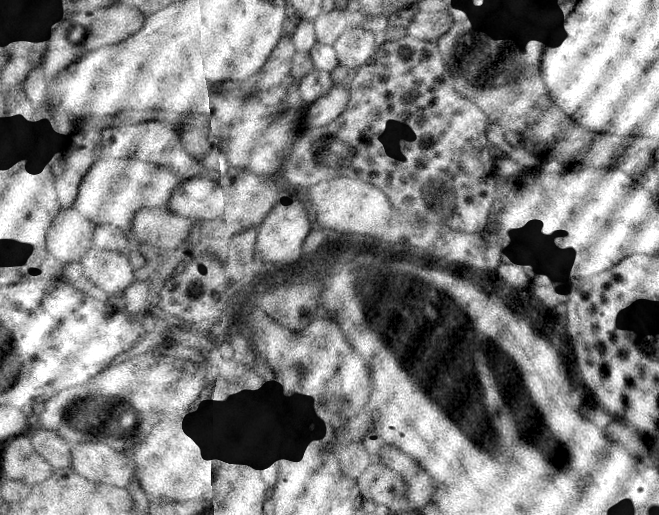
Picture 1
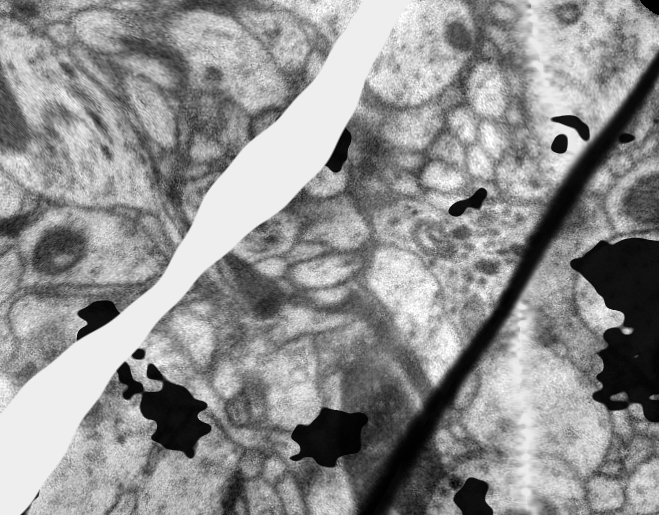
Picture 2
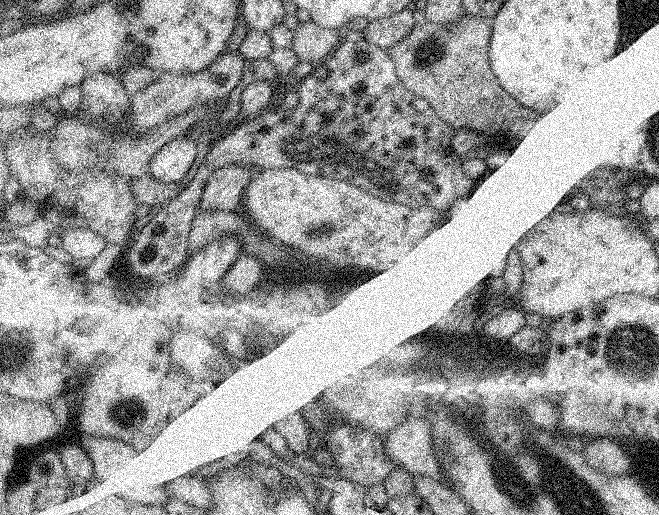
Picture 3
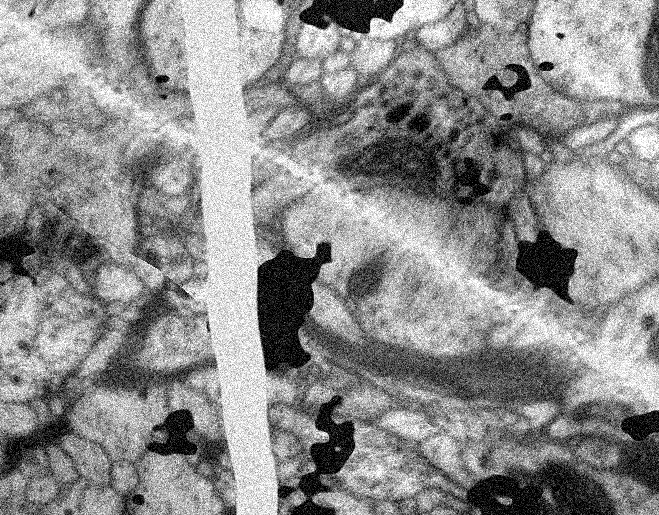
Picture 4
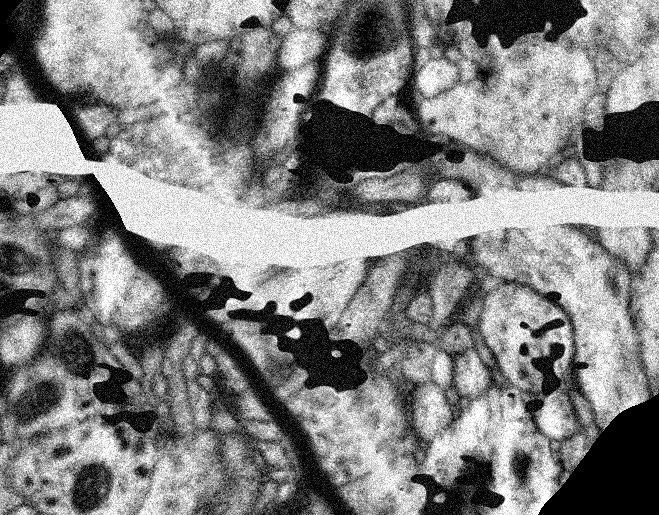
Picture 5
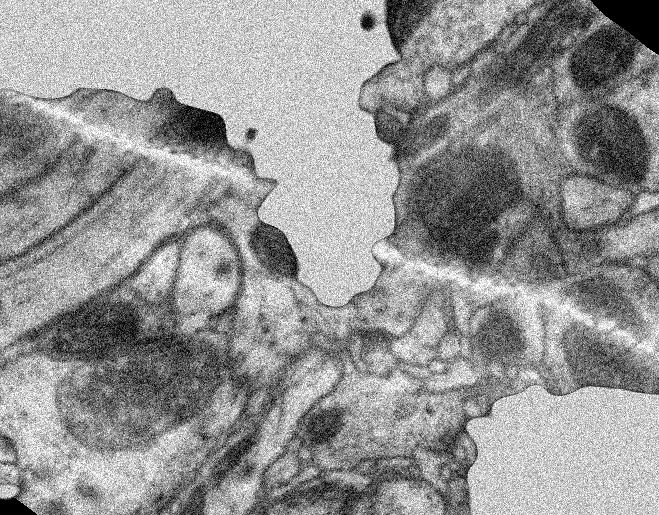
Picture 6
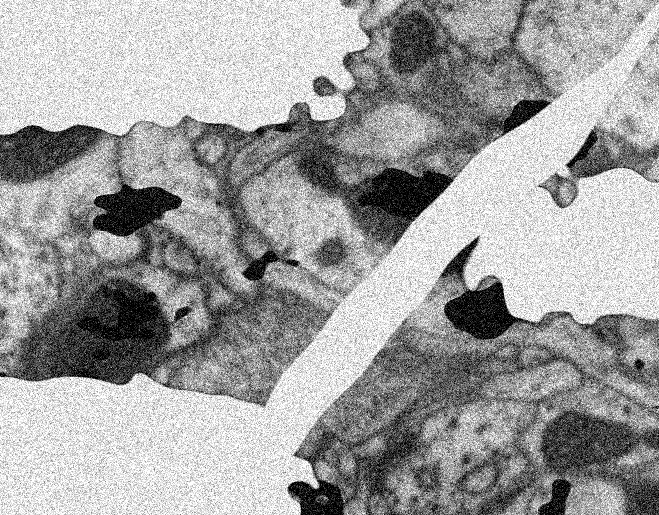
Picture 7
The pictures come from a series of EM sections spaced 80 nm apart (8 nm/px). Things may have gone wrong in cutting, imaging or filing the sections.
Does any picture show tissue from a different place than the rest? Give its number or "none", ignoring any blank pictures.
6

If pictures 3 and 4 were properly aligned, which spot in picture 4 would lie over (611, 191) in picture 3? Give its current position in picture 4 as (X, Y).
(608, 129)

